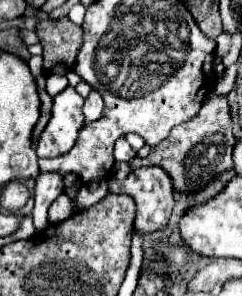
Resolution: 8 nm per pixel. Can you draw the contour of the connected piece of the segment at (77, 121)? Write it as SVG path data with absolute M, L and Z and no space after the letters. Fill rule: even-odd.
M72 86L64 88L60 94L54 96L52 118L36 146L36 154L40 158L54 158L58 154L66 154L74 146L78 132L84 126L82 104L84 98Z

